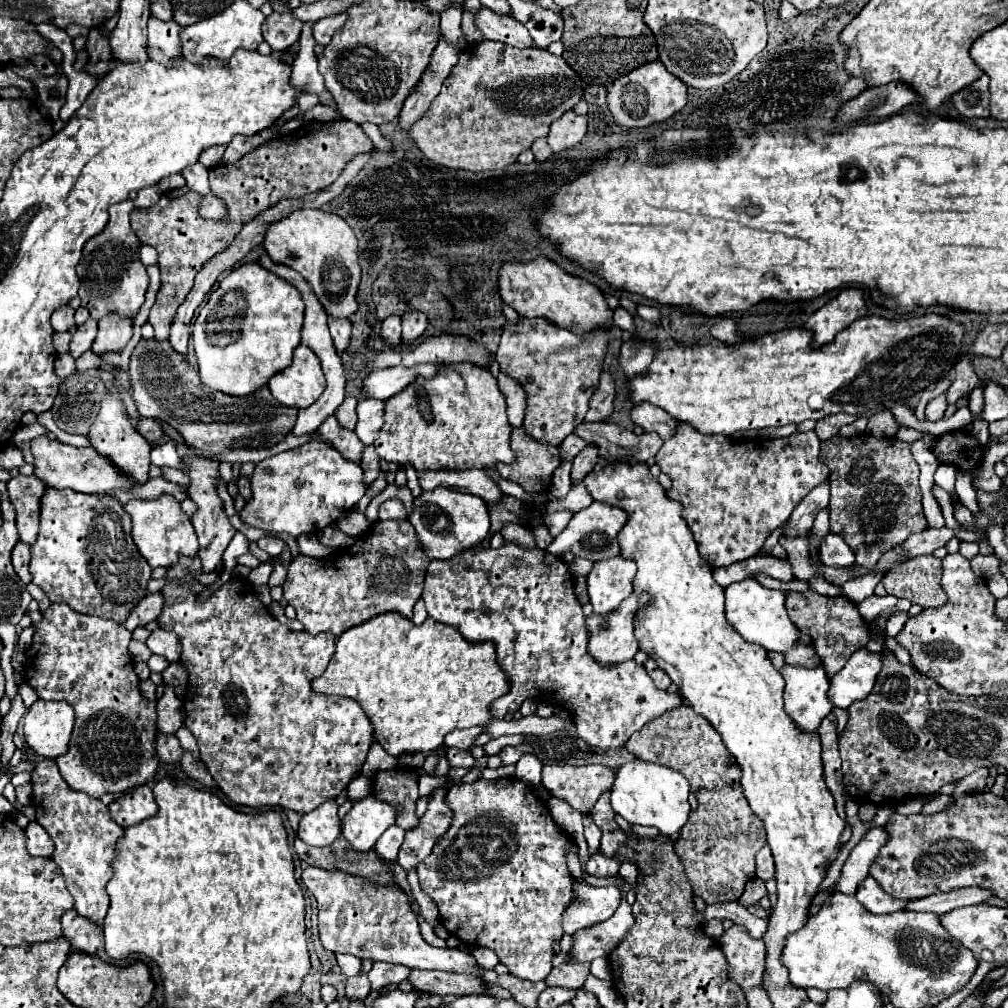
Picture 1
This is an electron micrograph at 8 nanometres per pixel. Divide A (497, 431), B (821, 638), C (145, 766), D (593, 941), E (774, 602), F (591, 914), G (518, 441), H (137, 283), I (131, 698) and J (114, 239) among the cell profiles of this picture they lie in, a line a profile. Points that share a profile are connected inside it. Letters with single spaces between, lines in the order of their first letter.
A
B
C I
D
E
F
G
H J

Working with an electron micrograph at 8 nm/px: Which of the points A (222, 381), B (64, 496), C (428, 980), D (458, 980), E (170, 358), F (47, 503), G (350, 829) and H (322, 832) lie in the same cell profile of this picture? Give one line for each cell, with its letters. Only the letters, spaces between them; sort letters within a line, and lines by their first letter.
A
B F
C D
E
G
H

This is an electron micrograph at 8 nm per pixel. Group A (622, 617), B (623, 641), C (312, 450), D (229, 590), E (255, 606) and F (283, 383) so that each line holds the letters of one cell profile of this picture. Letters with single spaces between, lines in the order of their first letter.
A B
C
D E
F

